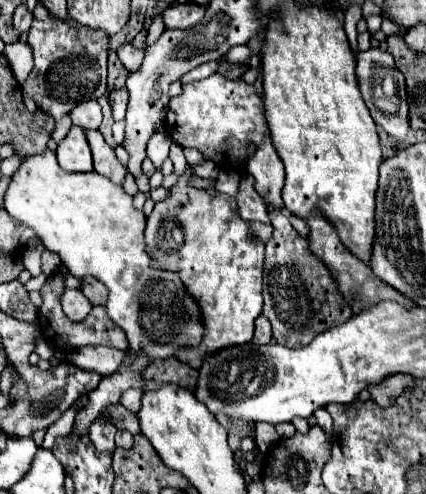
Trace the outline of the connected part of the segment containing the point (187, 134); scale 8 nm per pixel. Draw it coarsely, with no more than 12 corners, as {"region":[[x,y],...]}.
{"region":[[216,72],[170,100],[164,132],[222,170],[268,128],[262,98]]}

